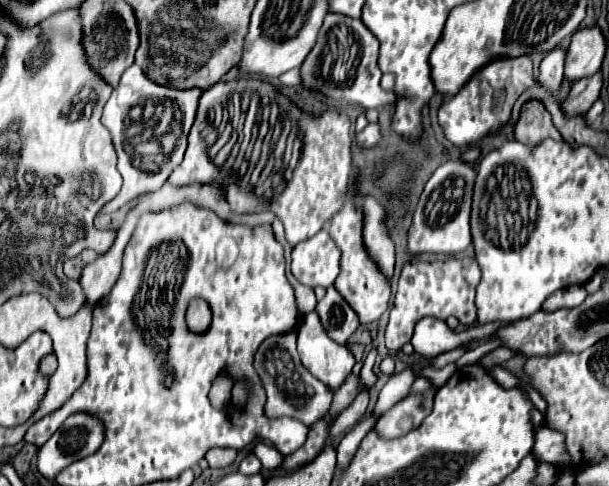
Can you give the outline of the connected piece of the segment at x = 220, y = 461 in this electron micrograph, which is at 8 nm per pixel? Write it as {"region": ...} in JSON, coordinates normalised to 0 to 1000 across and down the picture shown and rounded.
{"region":[[[346,924],[337,944],[343,949],[343,961],[366,965],[366,961],[379,957],[386,949],[386,940],[389,940],[386,924]]]}

